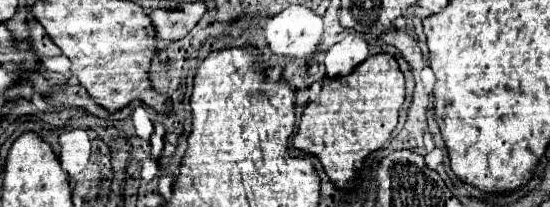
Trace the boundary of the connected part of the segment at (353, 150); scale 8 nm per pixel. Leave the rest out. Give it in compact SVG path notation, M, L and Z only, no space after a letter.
M374 54L358 64L350 74L324 82L320 96L310 102L292 140L302 152L320 158L324 172L338 188L352 188L356 170L364 158L382 148L398 124L398 112L404 102L404 74L392 54Z

